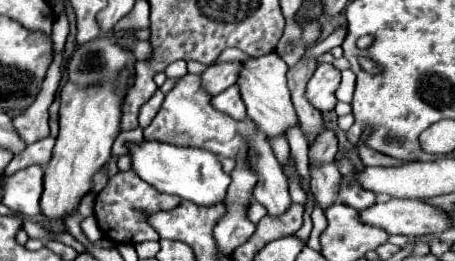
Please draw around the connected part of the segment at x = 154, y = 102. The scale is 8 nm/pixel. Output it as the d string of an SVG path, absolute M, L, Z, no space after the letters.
M158 89L158 91L152 95L152 99L150 99L148 103L144 103L144 105L142 105L142 109L140 109L140 117L138 117L138 121L140 121L140 127L142 127L142 129L146 129L146 125L154 119L154 115L158 113L158 109L160 109L162 101L164 101L164 93Z

